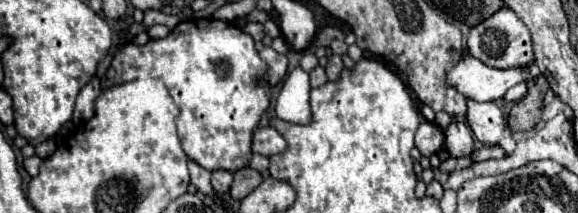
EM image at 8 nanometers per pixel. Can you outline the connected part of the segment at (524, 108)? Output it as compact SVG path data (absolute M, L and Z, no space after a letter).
M544 74L530 78L526 84L528 84L528 94L520 102L516 102L510 110L508 124L514 130L530 130L540 122L540 118L542 118L542 100L544 100L544 94L550 88Z

